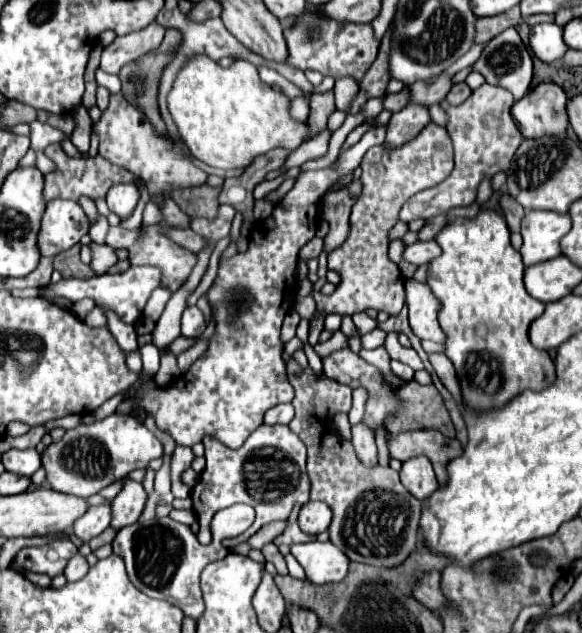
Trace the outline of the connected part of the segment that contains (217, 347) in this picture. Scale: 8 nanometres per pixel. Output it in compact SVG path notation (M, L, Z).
M380 125L376 129L368 129L362 139L348 151L340 153L338 163L332 167L326 167L322 171L306 171L300 173L294 187L286 193L286 197L274 207L272 215L266 221L256 223L254 231L250 233L250 245L246 253L238 253L236 257L220 263L218 277L214 285L208 291L208 301L214 307L214 319L216 319L216 331L210 339L210 347L206 353L194 361L194 365L186 371L186 375L180 375L170 387L152 387L152 389L132 389L126 393L124 399L134 401L136 407L142 407L150 417L154 417L160 431L166 431L176 445L192 447L202 441L206 435L216 435L224 445L228 447L240 447L248 435L258 429L264 423L264 413L280 403L290 403L294 397L294 389L288 383L286 377L286 365L282 361L282 341L280 341L280 327L286 317L286 313L294 305L294 291L296 291L296 263L298 263L298 251L302 245L306 245L318 225L318 203L320 197L326 193L326 189L336 183L342 175L354 171L364 153L384 143L386 139L386 125Z

